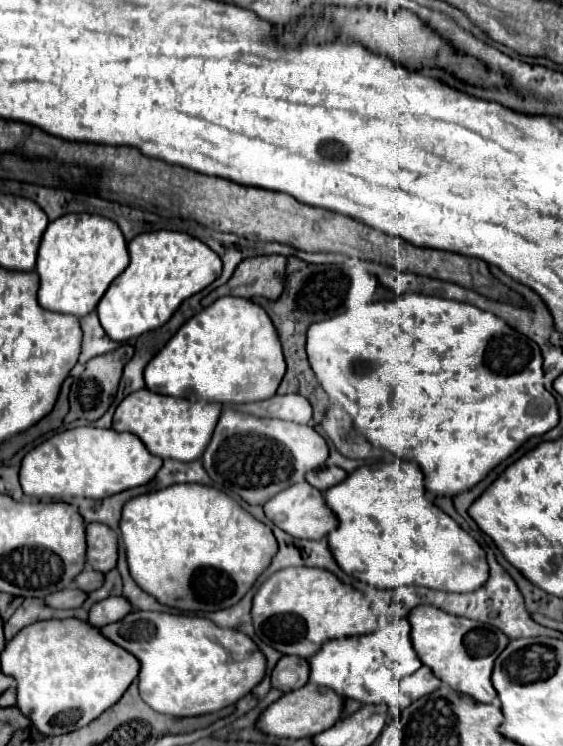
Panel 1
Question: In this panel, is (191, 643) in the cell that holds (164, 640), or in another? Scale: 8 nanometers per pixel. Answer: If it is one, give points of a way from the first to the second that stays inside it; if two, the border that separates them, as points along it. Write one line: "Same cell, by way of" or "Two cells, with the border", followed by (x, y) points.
Same cell, by way of (178, 641)

